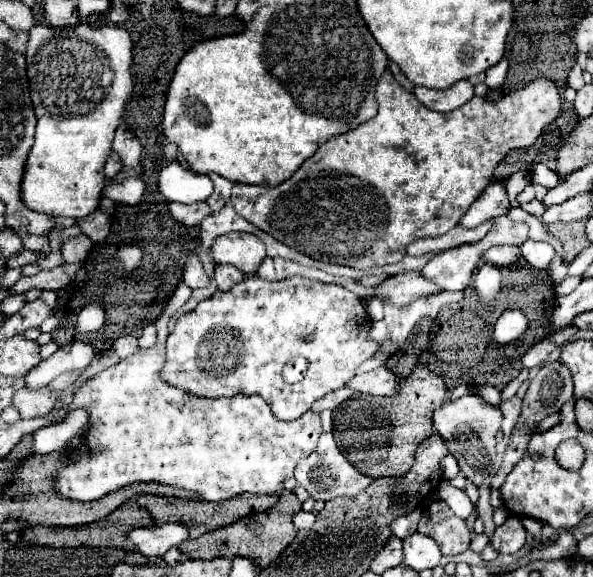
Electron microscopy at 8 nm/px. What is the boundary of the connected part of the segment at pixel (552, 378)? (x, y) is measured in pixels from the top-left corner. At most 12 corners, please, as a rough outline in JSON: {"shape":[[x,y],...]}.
{"shape":[[559,361],[533,377],[503,457],[503,475],[525,457],[547,415],[573,397]]}

